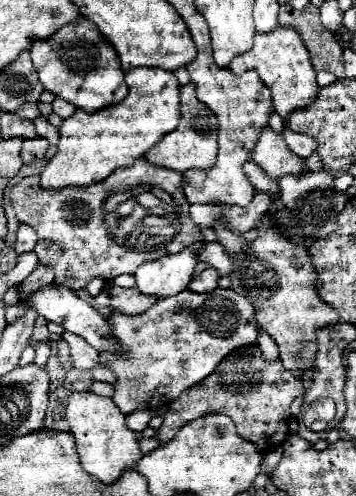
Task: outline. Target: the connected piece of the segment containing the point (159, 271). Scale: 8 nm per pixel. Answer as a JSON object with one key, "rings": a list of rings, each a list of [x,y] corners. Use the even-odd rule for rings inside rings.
{"rings":[[[203,242],[187,246],[183,252],[165,256],[153,262],[145,262],[135,272],[137,290],[145,296],[155,296],[157,300],[163,300],[167,296],[175,296],[183,290],[187,290],[193,270],[199,262],[197,250],[203,248]]]}

